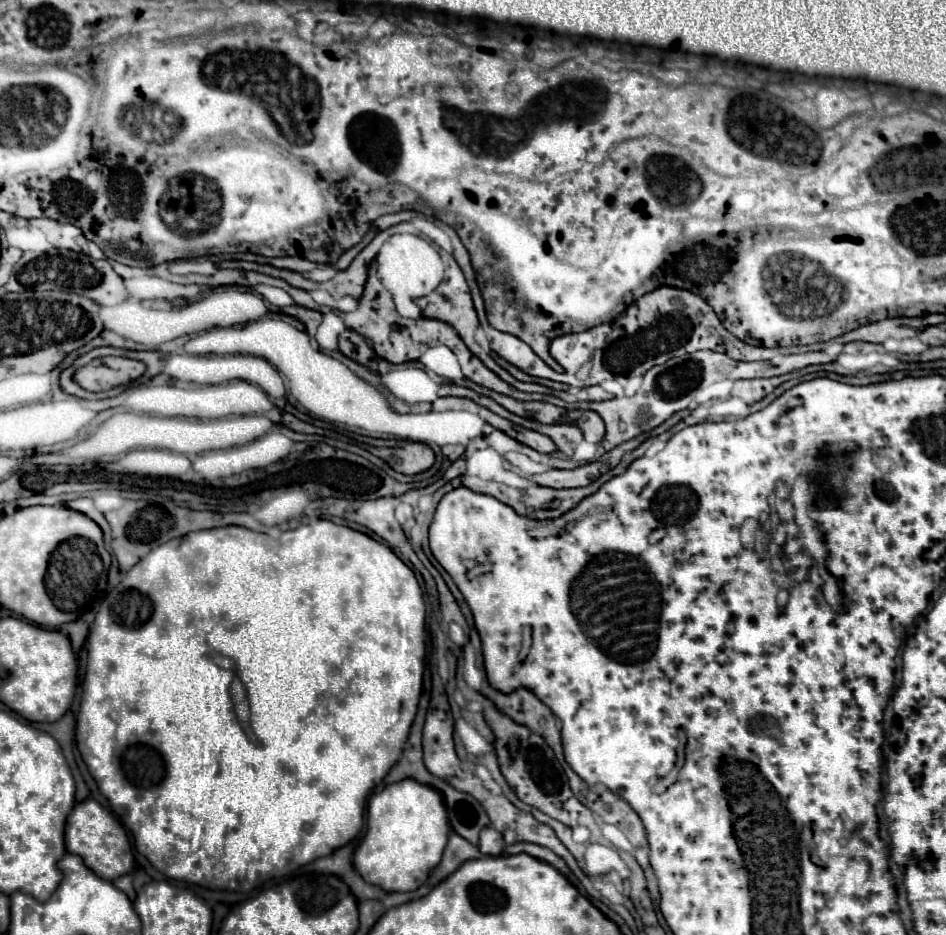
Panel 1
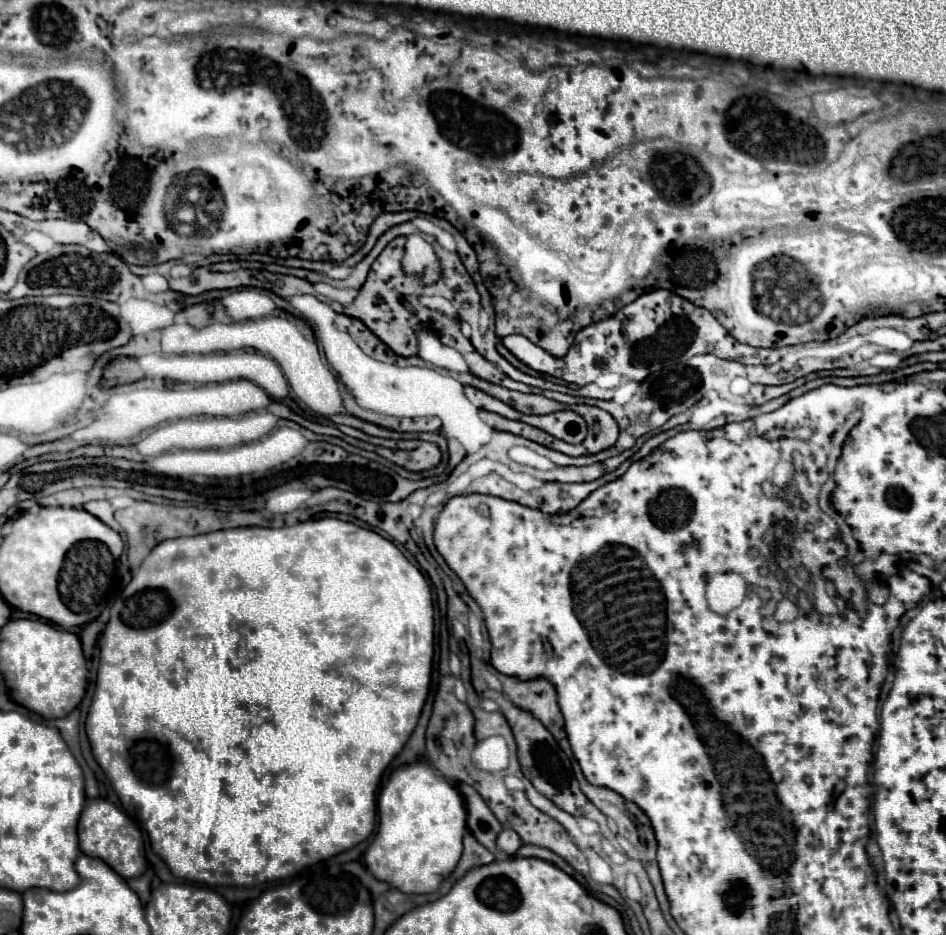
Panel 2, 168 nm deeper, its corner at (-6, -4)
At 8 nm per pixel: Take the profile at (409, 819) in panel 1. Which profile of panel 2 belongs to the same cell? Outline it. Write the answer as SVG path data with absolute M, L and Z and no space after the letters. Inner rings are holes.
M430 763L396 769L378 797L378 831L364 853L366 869L402 893L432 893L462 855L466 809L454 783L438 779Z

